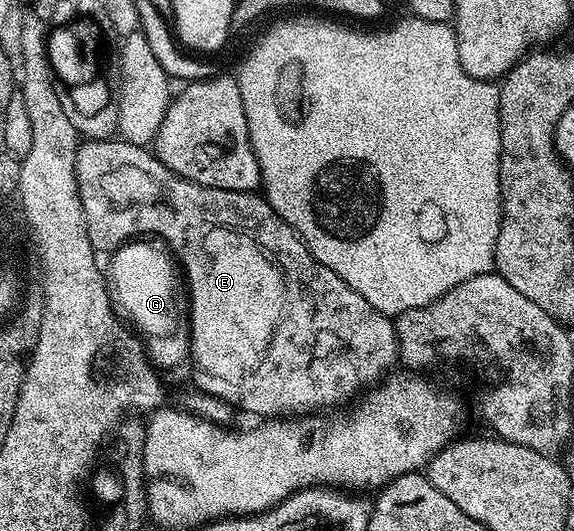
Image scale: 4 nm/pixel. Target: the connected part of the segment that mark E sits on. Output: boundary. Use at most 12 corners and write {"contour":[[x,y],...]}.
{"contour":[[76,147],[93,251],[157,234],[203,393],[340,406],[396,327],[256,192]]}

